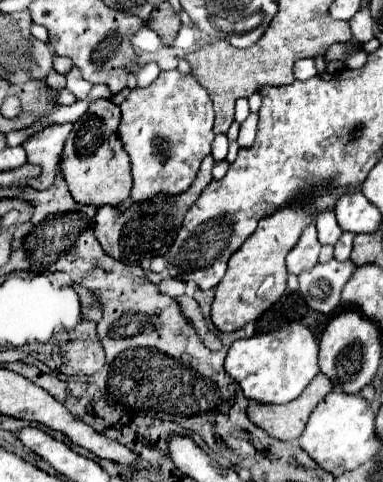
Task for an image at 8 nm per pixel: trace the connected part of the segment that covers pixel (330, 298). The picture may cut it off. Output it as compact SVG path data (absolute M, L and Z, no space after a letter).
M335 258L317 264L311 270L305 270L299 274L299 288L305 298L305 302L323 314L333 312L339 306L339 294L343 286L353 276L353 262L337 262Z

